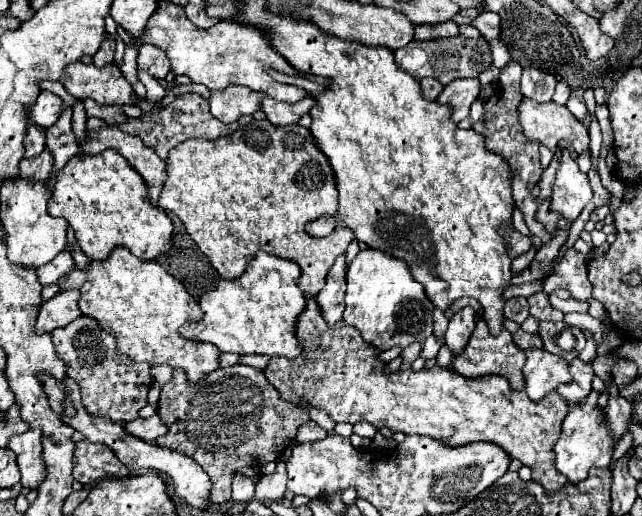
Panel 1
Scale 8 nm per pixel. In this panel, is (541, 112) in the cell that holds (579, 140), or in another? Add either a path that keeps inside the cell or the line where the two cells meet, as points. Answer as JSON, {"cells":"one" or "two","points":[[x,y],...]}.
{"cells":"one","points":[[576,128]]}

